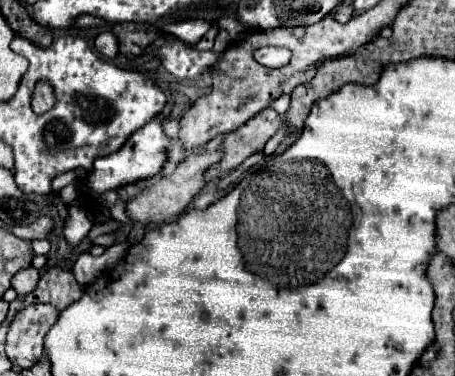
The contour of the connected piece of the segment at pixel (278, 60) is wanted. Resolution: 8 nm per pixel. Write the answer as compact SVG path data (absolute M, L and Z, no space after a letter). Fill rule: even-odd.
M260 48L256 50L256 60L264 66L272 66L272 68L280 68L290 60L290 52L286 48Z

